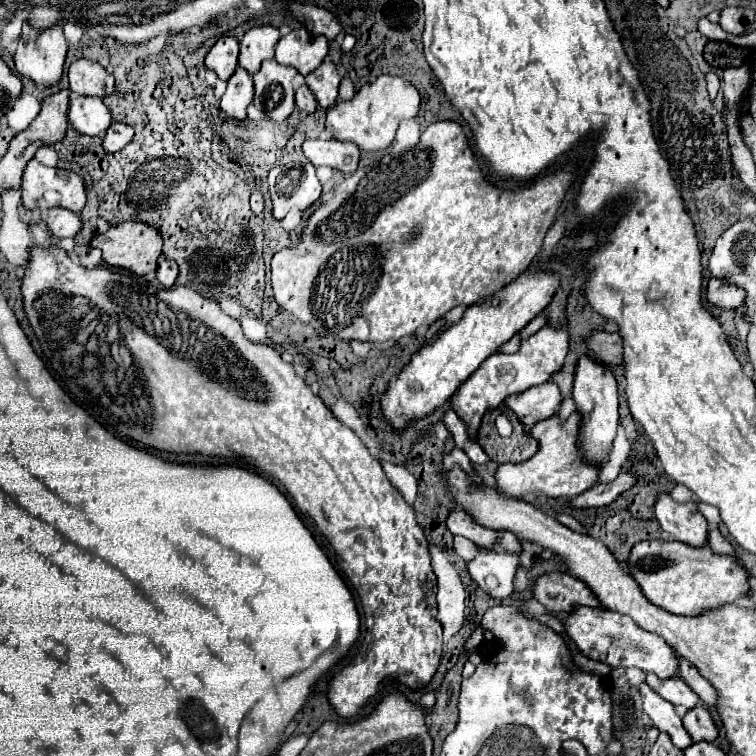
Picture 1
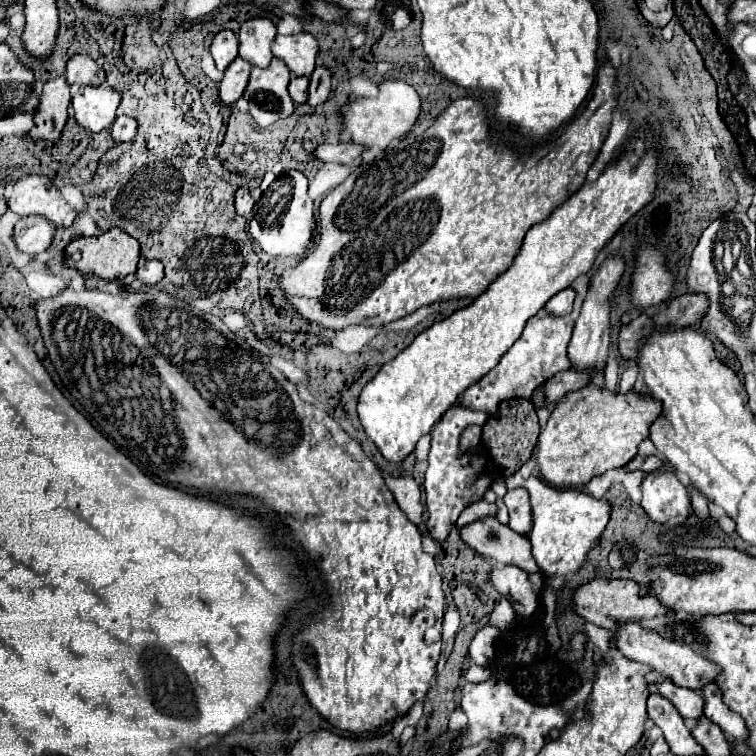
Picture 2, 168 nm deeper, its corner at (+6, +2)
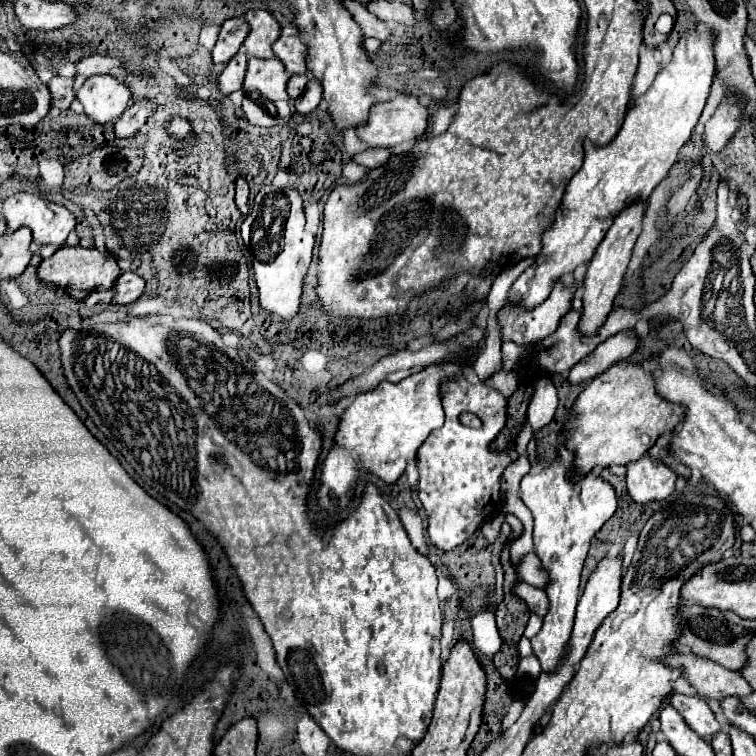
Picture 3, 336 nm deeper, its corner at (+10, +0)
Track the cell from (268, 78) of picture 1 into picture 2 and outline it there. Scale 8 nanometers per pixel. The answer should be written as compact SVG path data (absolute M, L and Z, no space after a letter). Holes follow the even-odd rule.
M272 58L268 68L252 66L244 98L248 100L250 116L258 126L266 128L294 112L294 102L288 94L288 82L290 70L280 58Z

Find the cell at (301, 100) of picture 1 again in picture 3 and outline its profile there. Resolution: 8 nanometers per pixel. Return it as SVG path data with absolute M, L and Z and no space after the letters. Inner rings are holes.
M290 76L290 80L288 80L288 96L292 100L296 100L304 92L306 82L308 82L306 76Z

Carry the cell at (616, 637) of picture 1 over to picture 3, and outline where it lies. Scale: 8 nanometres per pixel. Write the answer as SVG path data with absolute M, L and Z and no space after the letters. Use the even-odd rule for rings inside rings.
M670 652L660 660L668 668L678 668L682 674L688 676L690 686L702 698L716 698L722 700L724 696L746 696L750 694L748 682L728 668L720 668L712 660L706 660L698 654L684 654L684 652Z

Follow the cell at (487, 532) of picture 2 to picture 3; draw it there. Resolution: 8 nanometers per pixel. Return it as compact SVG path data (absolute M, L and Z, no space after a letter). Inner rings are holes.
M528 552L518 564L512 564L512 566L516 570L516 576L522 582L526 582L526 584L530 584L534 588L544 588L548 584L548 574L542 570L540 560L538 560L536 554Z

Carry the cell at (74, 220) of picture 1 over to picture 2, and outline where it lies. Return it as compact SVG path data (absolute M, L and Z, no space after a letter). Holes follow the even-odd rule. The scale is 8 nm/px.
M38 216L20 218L14 226L16 248L30 256L42 254L50 246L52 236L54 236L54 226L50 226L50 222Z

